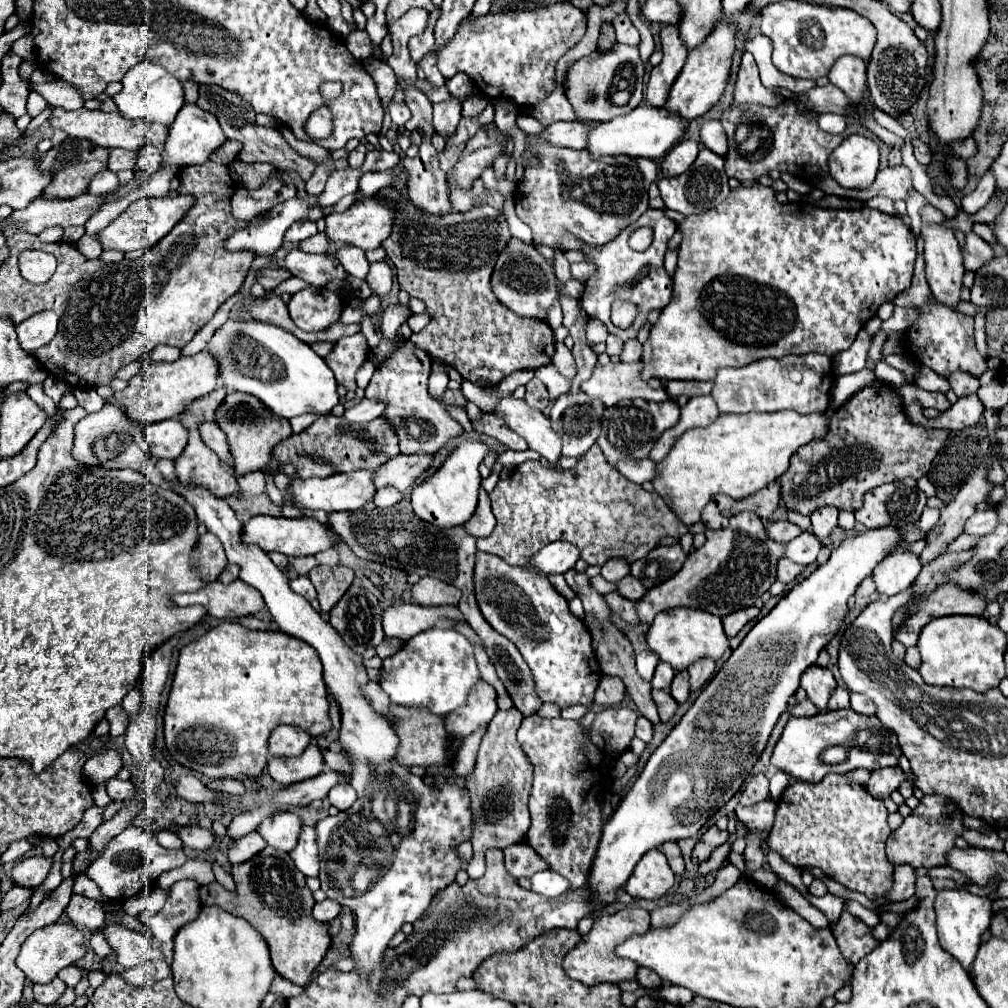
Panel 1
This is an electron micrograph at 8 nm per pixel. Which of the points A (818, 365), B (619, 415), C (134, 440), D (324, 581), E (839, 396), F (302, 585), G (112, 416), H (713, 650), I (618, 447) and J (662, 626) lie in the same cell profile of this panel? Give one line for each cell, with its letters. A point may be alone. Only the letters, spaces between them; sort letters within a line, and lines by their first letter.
A
B I
C G
D
E
F
H J

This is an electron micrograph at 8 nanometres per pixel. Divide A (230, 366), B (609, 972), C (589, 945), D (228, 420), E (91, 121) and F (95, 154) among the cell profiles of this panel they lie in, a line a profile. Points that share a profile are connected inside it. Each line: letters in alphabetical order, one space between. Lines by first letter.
A
B C
D
E
F

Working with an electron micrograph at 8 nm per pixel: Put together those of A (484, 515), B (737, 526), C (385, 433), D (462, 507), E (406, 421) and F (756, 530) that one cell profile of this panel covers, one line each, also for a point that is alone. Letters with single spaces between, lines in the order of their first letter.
A
B F
C
D
E

